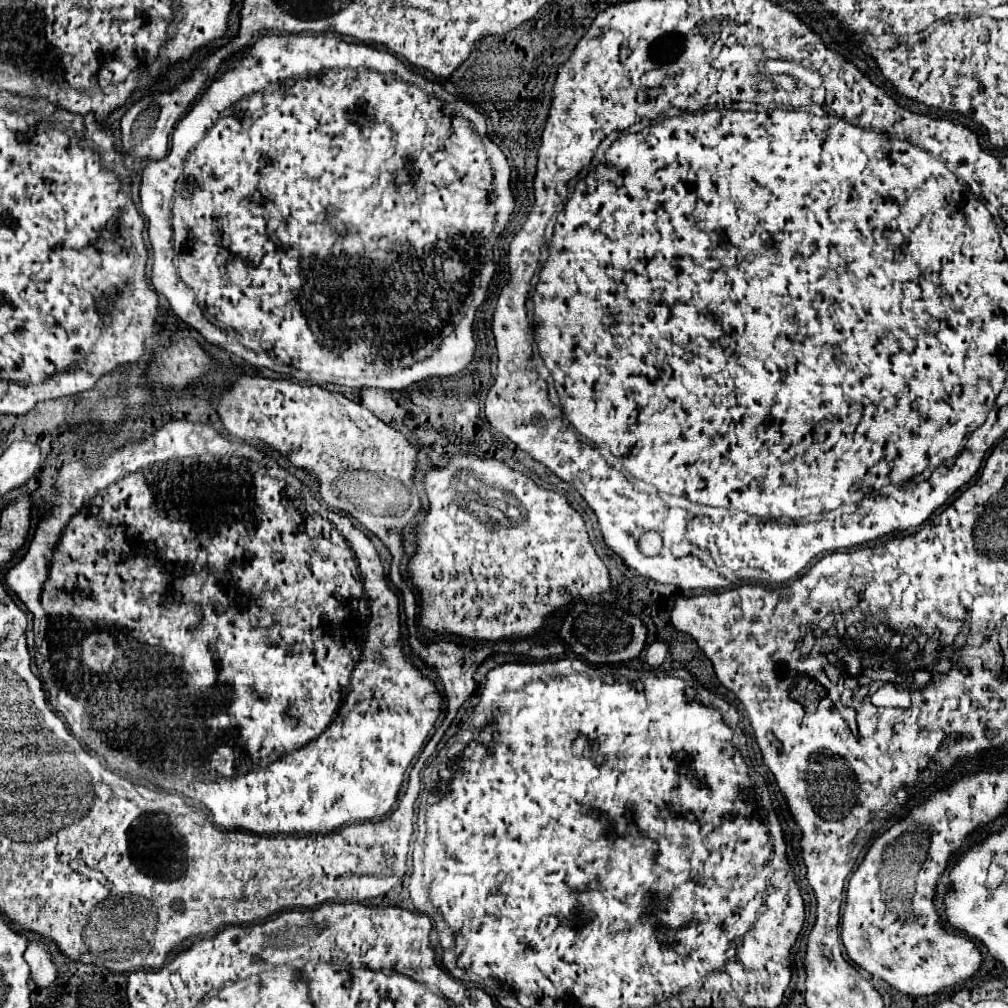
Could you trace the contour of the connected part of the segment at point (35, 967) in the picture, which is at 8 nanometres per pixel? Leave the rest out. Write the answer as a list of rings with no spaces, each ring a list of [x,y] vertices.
[[[30,941],[24,953],[24,959],[30,965],[32,981],[38,987],[48,987],[56,979],[56,965],[50,957],[48,947],[42,941]]]

